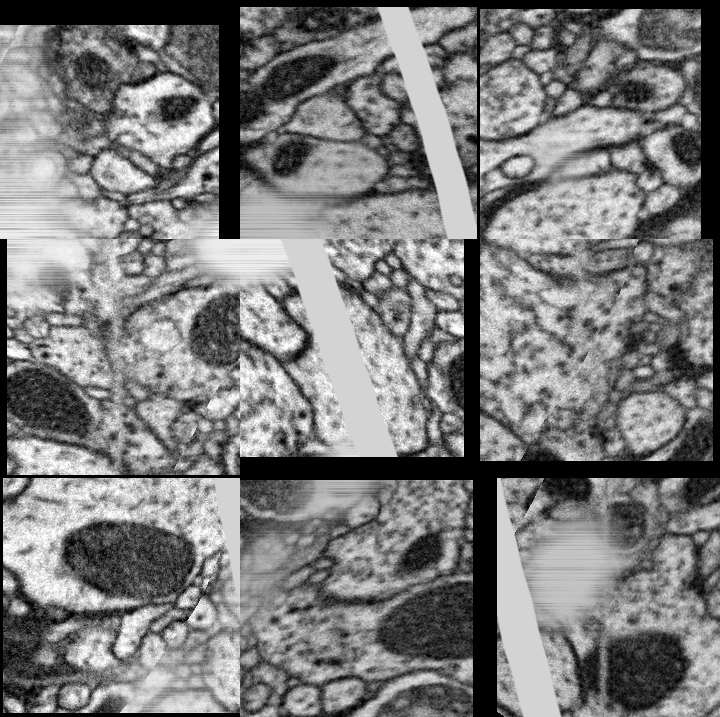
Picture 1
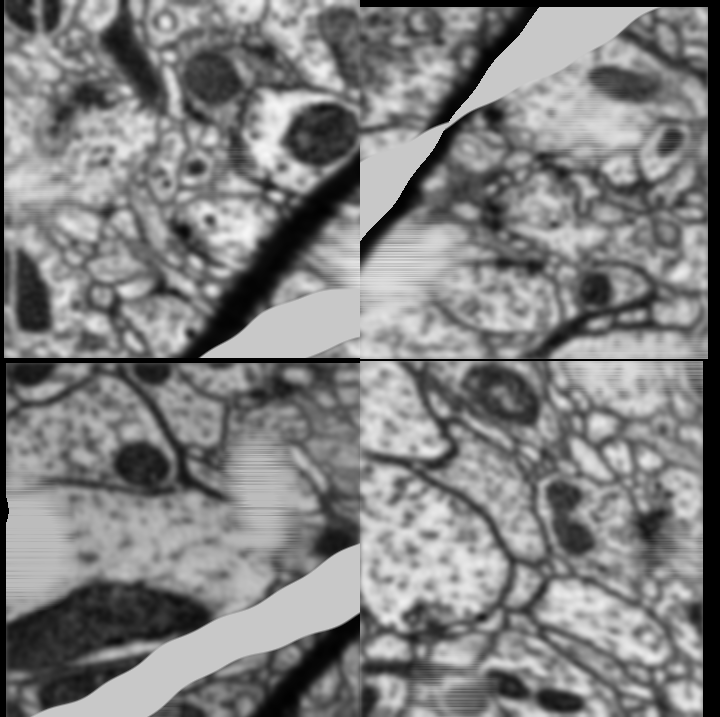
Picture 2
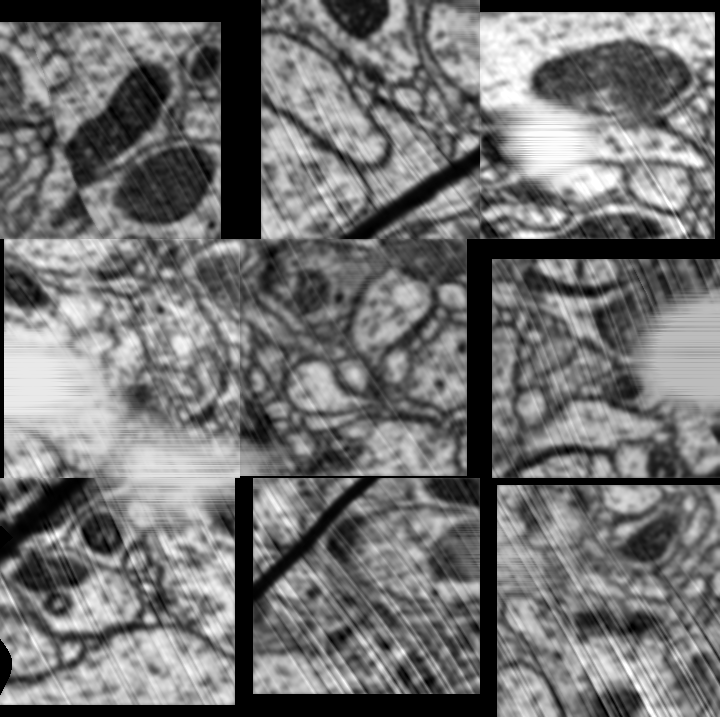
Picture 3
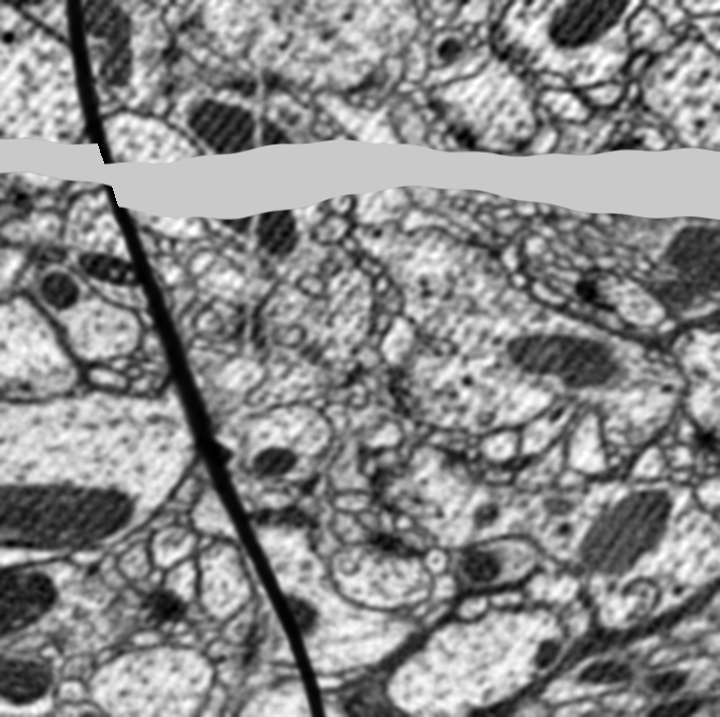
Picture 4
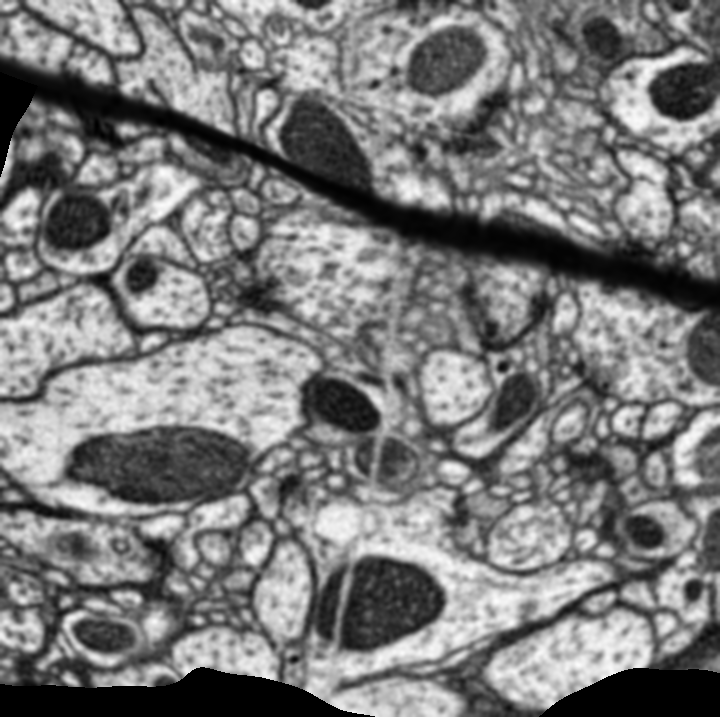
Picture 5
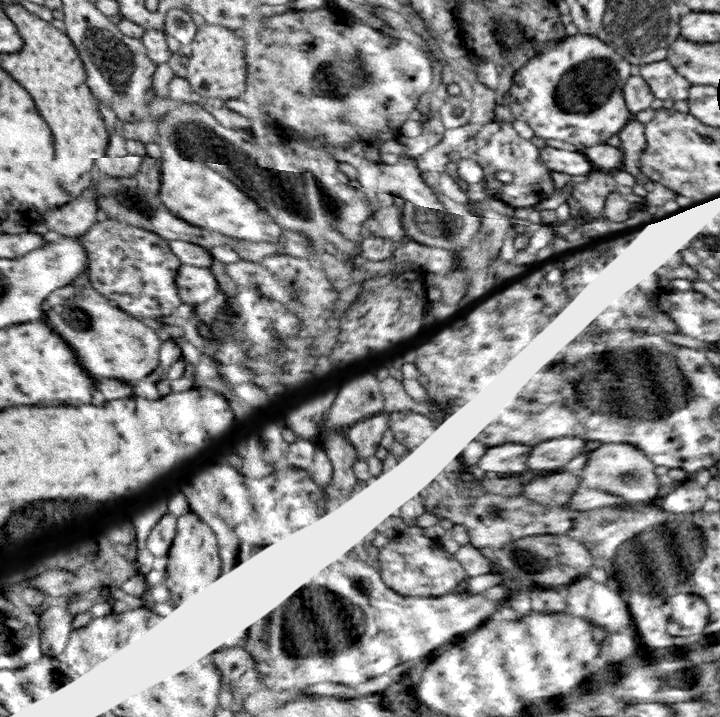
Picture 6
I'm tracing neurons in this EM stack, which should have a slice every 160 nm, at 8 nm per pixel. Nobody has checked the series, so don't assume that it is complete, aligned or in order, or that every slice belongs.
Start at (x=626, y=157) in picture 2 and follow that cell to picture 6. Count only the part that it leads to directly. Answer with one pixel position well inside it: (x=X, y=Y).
(x=509, y=459)

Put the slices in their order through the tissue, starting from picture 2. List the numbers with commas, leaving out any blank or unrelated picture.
2, 4, 6, 5, 1, 3

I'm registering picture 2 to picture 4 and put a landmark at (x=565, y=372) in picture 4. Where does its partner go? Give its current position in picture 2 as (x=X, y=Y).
(x=663, y=107)

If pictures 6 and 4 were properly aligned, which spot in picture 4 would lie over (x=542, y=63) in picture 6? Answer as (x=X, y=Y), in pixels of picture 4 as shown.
(x=545, y=0)

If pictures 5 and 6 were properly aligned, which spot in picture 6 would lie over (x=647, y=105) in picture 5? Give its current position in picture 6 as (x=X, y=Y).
(x=559, y=106)

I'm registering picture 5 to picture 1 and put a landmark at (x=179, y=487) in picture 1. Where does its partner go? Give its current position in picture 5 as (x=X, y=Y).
(x=218, y=383)

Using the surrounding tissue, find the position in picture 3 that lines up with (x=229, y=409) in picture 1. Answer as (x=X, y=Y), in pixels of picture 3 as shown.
(x=428, y=643)

